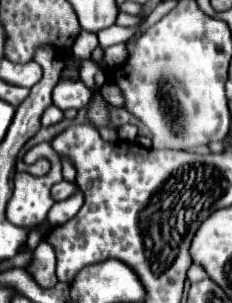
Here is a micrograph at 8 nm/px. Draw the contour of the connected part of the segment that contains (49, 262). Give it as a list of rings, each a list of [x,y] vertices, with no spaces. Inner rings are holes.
[[[41,241],[33,253],[33,263],[27,267],[27,271],[35,277],[35,281],[43,287],[55,287],[57,277],[55,277],[55,251],[49,241]]]

